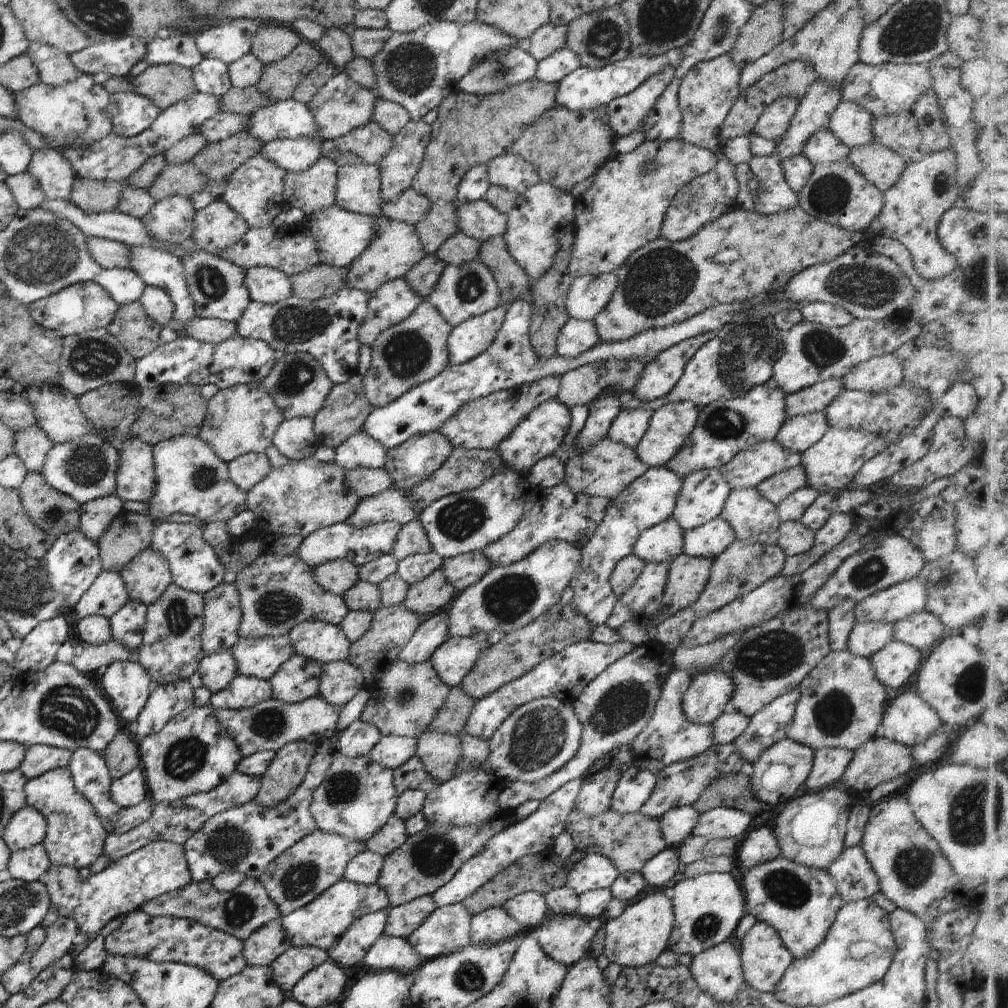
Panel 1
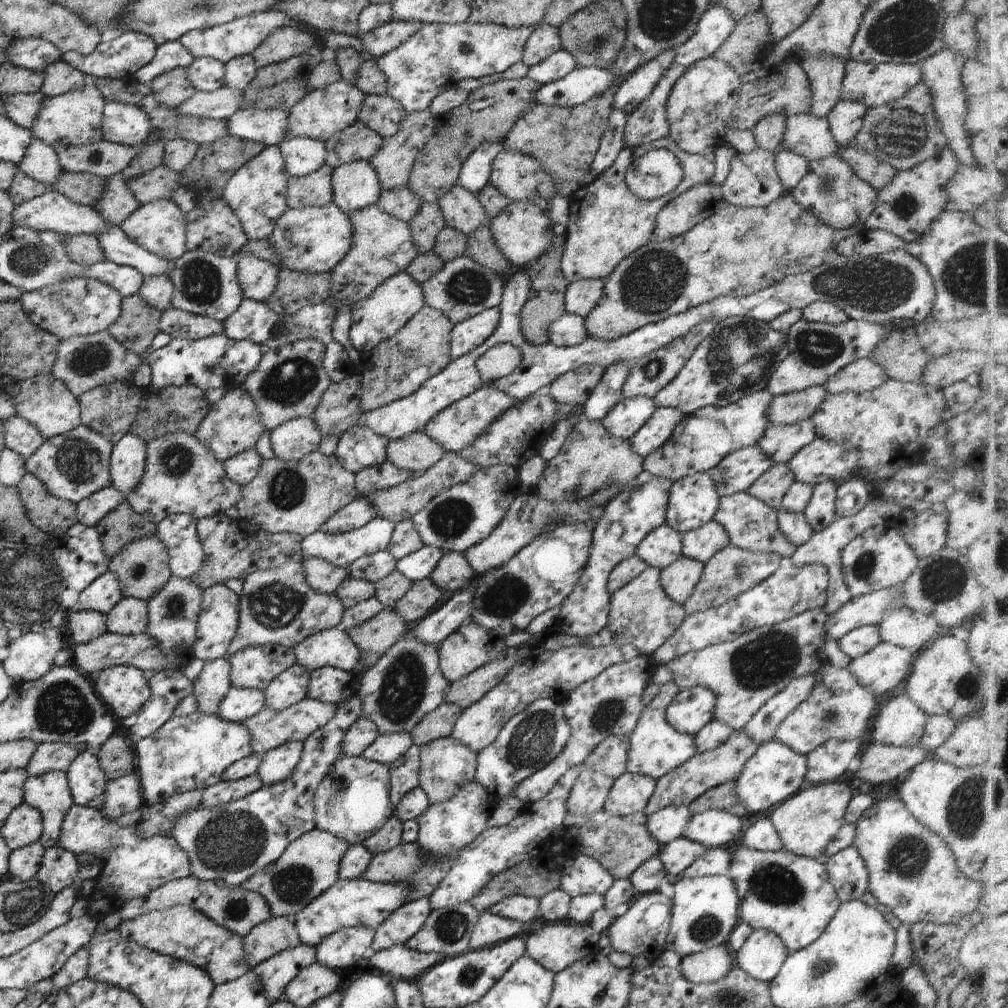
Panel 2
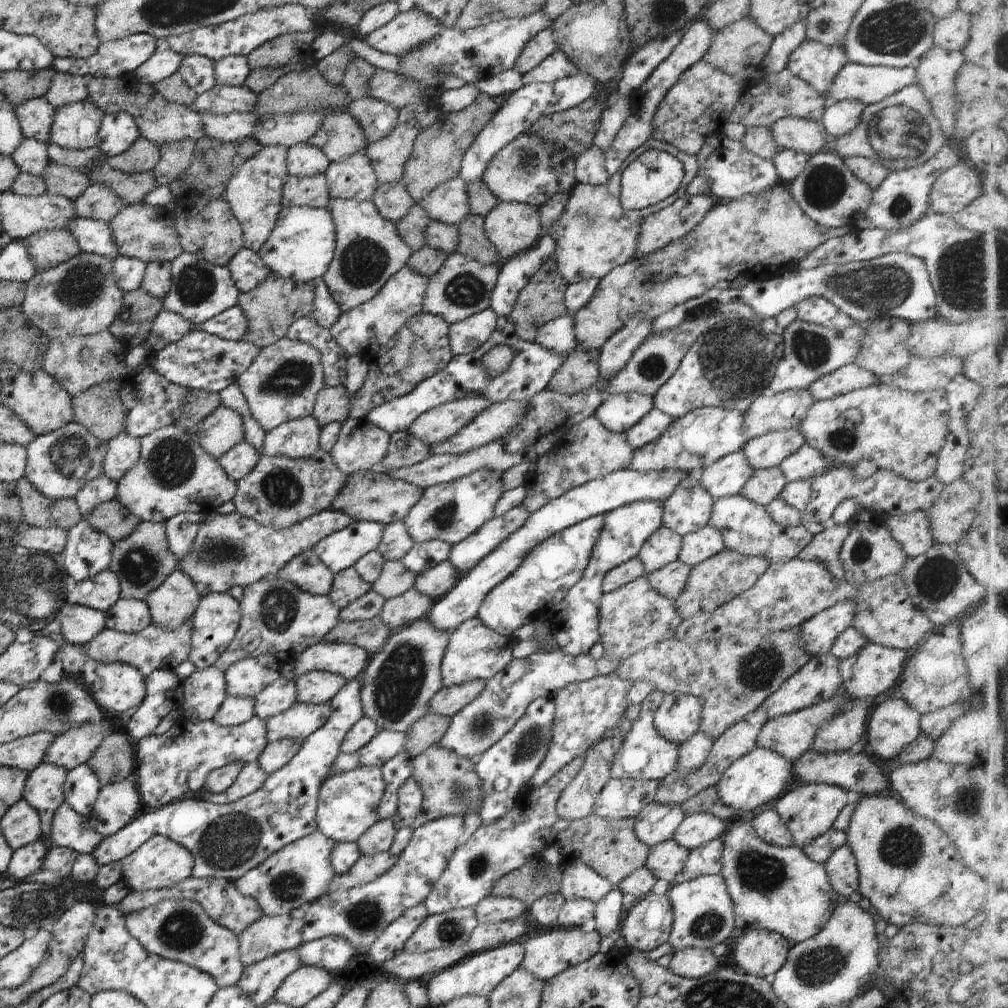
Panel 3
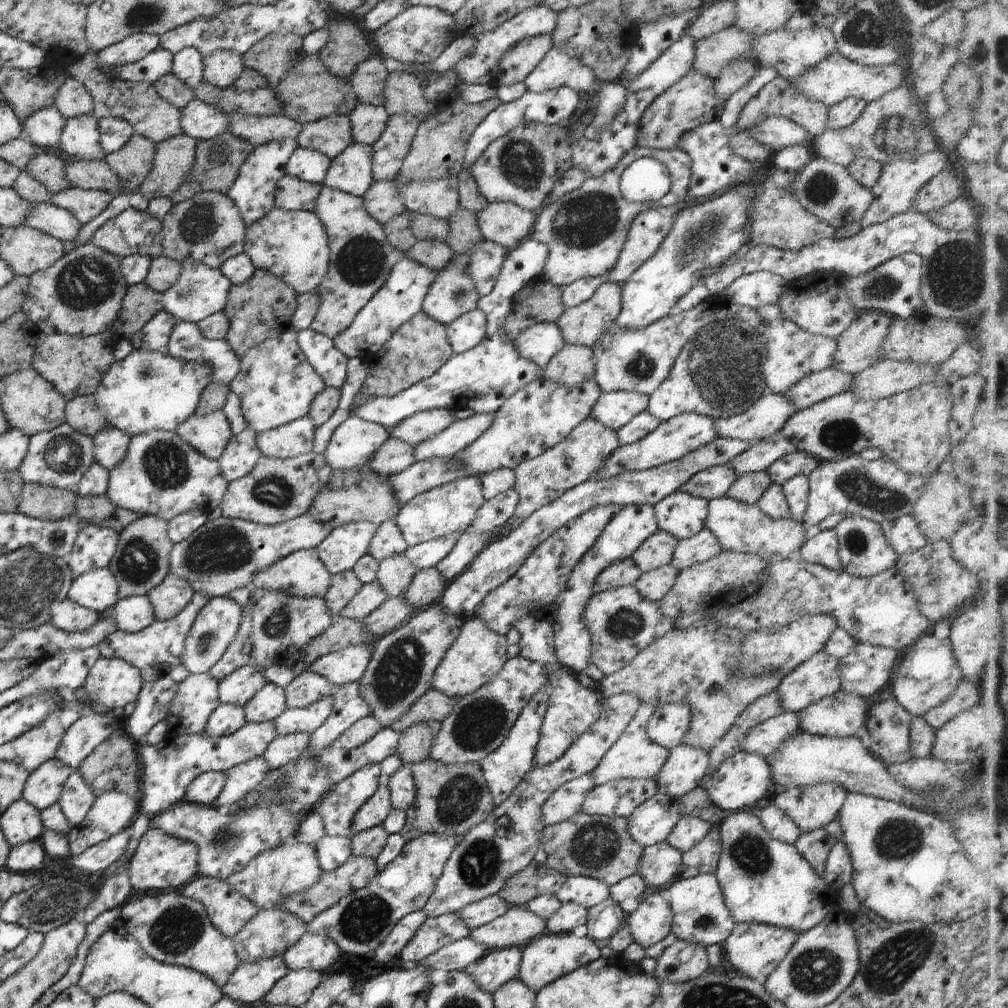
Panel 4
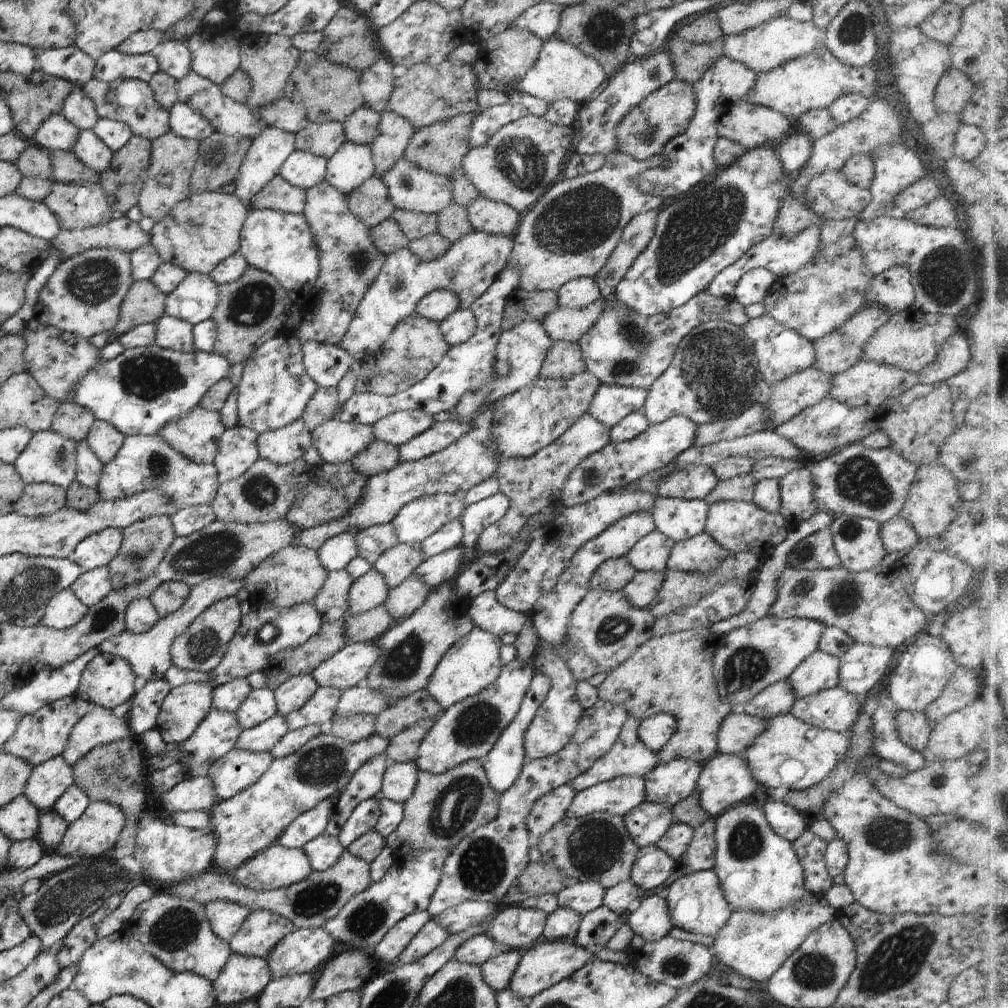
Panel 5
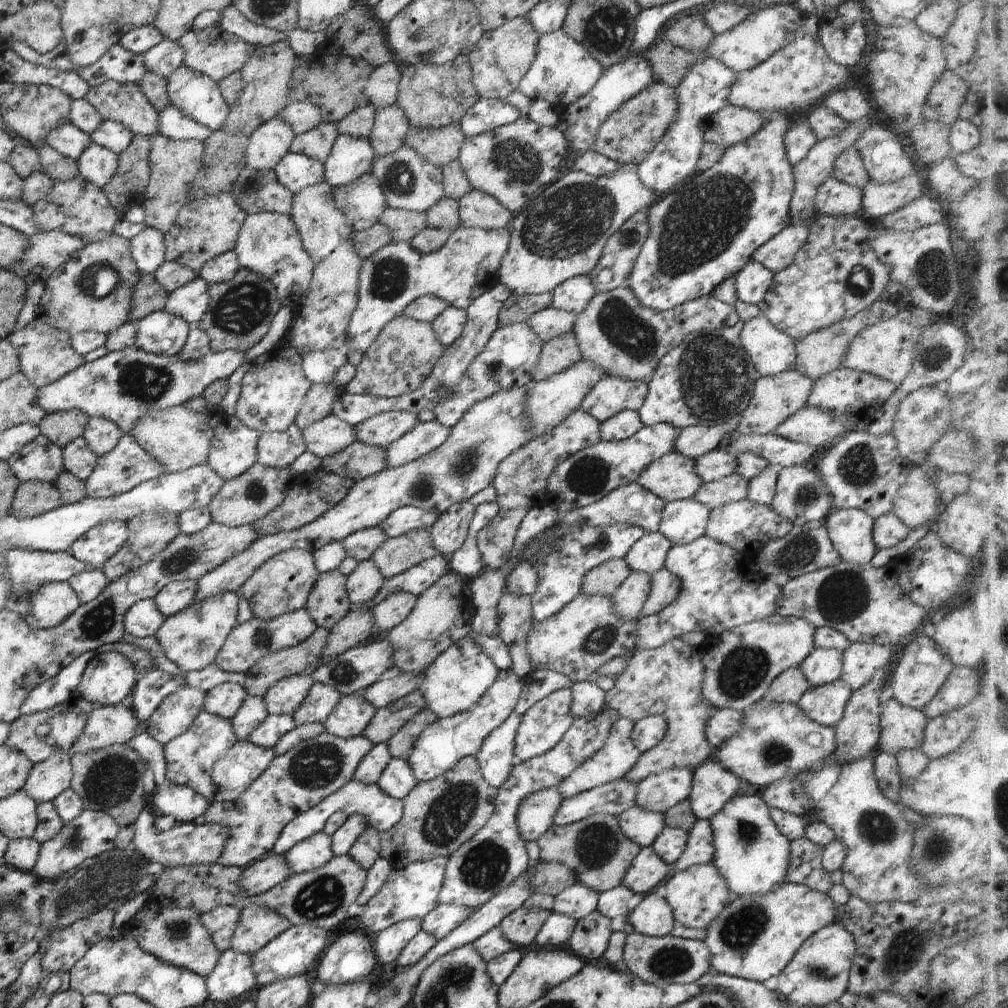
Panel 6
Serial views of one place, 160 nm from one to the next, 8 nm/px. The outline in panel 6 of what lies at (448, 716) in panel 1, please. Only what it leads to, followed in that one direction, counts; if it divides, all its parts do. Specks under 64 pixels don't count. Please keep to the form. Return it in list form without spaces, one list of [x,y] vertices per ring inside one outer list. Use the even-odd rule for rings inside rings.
[[[427,706],[420,709],[398,732],[388,740],[388,750],[393,758],[407,761],[412,747],[420,733],[432,723],[436,723],[438,716]]]

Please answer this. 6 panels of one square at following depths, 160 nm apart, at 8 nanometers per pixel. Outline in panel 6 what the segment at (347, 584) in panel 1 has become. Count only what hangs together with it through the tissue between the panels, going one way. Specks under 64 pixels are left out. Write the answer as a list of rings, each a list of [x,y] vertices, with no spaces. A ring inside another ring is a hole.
[[[288,549],[269,558],[255,570],[239,588],[238,593],[245,598],[254,617],[269,621],[283,614],[304,609],[309,592],[320,575],[312,553],[302,549]]]

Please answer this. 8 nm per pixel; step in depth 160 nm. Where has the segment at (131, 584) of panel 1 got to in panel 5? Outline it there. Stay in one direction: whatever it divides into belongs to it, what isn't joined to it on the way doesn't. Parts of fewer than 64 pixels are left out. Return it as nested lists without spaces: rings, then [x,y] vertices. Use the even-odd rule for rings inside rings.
[[[153,516],[128,525],[122,530],[123,541],[118,554],[107,564],[110,580],[114,590],[136,584],[148,579],[158,568],[165,552],[177,537],[170,516]]]

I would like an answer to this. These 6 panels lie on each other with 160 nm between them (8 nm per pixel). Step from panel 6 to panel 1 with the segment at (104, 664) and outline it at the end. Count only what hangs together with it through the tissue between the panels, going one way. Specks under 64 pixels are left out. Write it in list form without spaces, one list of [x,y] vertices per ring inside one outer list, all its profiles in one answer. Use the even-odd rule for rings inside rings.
[[[113,660],[107,664],[100,686],[118,709],[118,716],[132,723],[147,703],[151,693],[150,681],[151,676],[139,662]]]

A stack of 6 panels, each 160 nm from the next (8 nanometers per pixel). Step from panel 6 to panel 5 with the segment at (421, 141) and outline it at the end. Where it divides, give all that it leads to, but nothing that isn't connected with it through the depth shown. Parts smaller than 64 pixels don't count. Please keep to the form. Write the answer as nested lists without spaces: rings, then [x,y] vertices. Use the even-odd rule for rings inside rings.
[[[456,115],[447,121],[437,122],[424,128],[415,129],[406,147],[404,158],[409,163],[425,168],[427,171],[430,170],[436,174],[449,176],[461,164],[462,159],[472,147],[468,140],[469,128],[474,115]]]

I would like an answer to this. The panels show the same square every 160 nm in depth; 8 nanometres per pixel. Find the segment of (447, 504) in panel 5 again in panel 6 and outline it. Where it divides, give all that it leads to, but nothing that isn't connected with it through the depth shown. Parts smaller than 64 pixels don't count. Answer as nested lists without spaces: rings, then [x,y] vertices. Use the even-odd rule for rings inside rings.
[[[405,506],[393,510],[377,527],[381,528],[389,539],[410,531],[431,528],[437,518],[437,510],[428,512],[420,507]]]

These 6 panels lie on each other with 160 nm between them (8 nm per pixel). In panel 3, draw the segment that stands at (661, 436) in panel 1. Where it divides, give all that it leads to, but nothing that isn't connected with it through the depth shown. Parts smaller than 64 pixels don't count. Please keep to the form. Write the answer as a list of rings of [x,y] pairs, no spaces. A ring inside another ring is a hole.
[[[654,407],[636,426],[625,432],[628,444],[633,449],[637,449],[656,440],[663,433],[663,430],[672,424],[672,421],[673,419],[667,414]]]

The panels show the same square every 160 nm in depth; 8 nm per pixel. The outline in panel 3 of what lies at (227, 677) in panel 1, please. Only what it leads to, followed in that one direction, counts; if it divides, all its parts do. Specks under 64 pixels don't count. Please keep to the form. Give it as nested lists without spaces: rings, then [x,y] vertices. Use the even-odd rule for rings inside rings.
[[[214,666],[203,671],[196,669],[187,679],[184,679],[182,683],[181,690],[183,696],[182,704],[180,705],[182,718],[188,723],[212,721],[216,711],[220,708],[224,700],[226,700],[226,683],[225,673]]]

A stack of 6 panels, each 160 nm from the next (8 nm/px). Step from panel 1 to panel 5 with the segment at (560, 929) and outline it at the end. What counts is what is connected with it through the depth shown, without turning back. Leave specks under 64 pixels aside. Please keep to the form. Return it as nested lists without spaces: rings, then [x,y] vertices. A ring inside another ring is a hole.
[[[541,939],[528,949],[520,959],[509,984],[509,989],[525,1001],[529,1001],[547,988],[572,976],[573,972],[580,970],[594,958],[587,950],[576,943],[566,941],[566,939],[555,941]]]

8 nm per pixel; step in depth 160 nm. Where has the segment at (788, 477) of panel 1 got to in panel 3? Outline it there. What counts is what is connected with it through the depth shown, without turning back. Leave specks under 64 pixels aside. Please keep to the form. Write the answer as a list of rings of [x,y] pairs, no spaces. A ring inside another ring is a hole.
[[[779,466],[758,469],[748,477],[739,494],[750,500],[751,503],[765,507],[772,500],[778,498],[786,483],[788,482]]]

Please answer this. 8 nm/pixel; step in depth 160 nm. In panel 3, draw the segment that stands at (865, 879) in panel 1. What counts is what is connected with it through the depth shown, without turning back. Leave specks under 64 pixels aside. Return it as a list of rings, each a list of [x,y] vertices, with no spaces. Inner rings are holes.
[[[846,844],[837,848],[823,864],[832,888],[846,900],[859,885],[857,860]]]

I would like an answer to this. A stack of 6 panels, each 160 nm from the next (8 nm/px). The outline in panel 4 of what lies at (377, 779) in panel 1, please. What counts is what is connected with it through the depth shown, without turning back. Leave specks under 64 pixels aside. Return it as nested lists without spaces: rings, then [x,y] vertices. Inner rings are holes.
[[[380,763],[367,764],[347,776],[314,805],[330,836],[350,837],[352,821],[359,808],[378,790]]]

